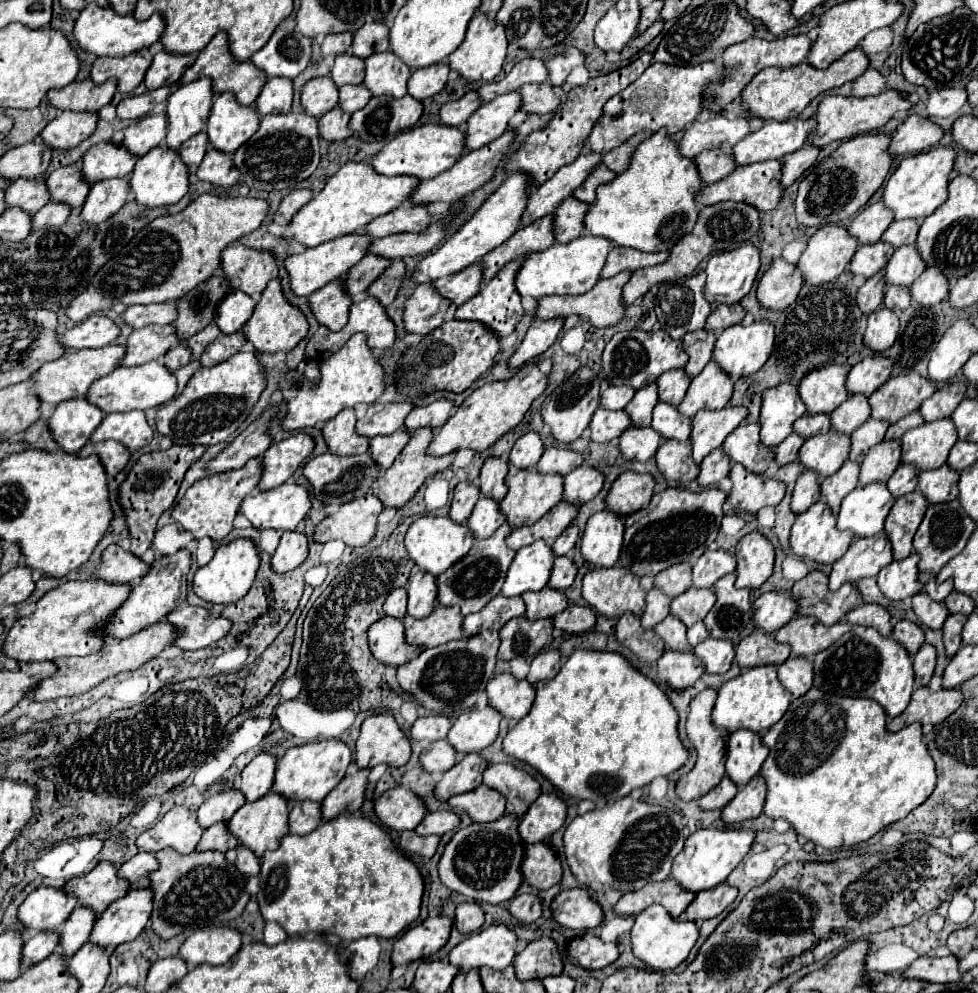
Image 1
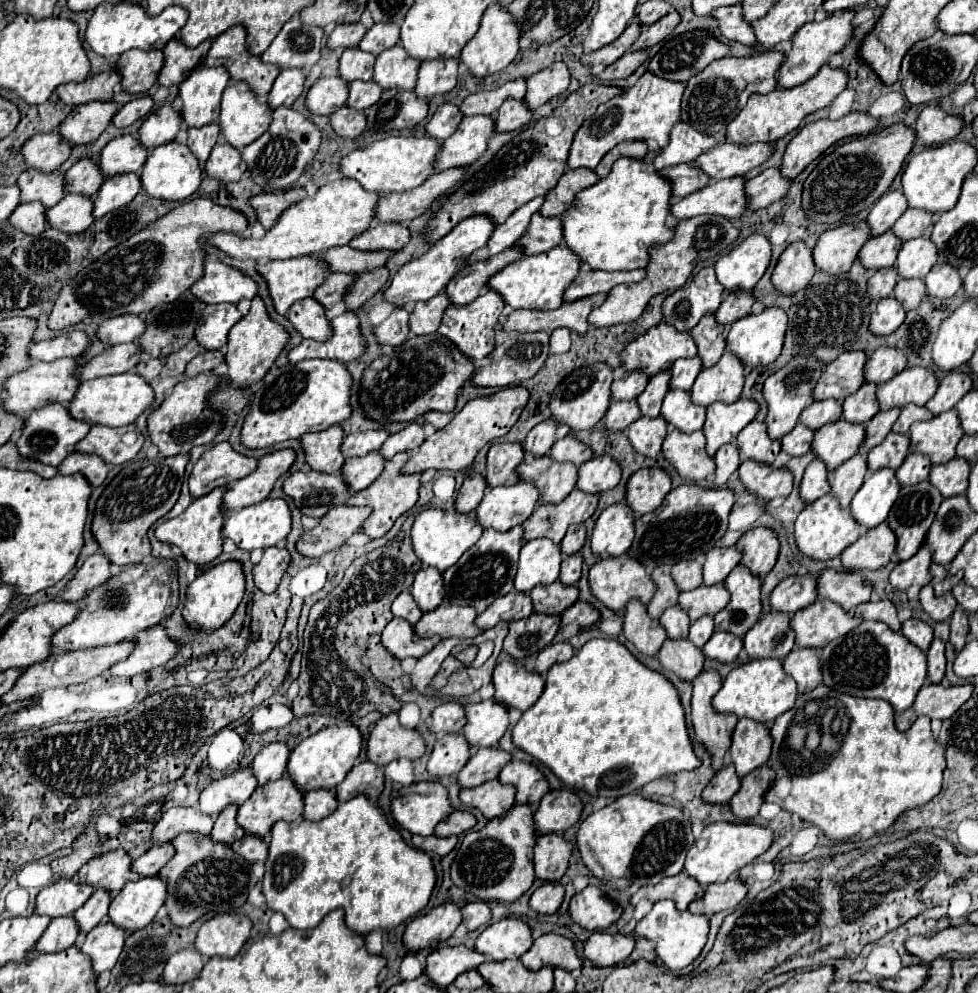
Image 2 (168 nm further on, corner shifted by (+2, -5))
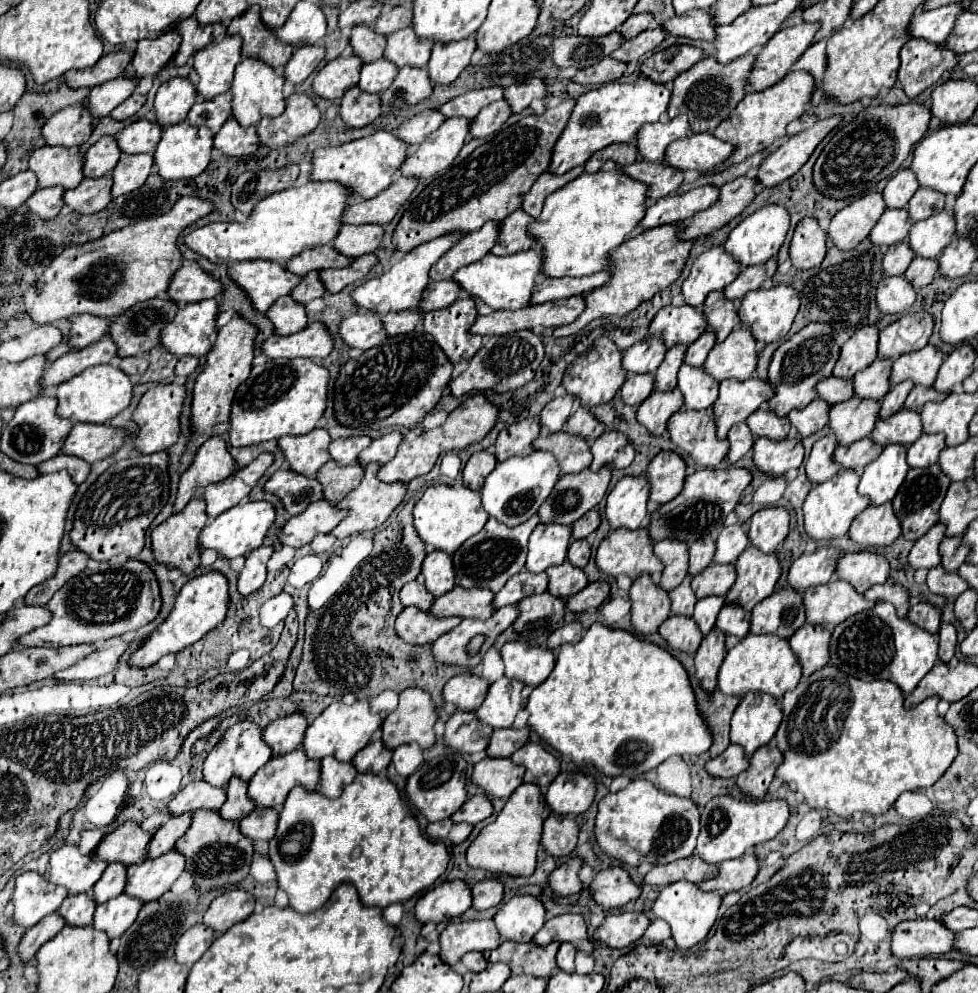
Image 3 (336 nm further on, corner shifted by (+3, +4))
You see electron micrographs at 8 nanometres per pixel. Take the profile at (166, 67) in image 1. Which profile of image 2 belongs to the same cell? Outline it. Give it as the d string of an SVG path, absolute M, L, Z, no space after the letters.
M172 38L166 48L164 48L164 66L160 70L160 76L158 76L158 84L160 86L172 86L172 84L178 84L186 78L186 74L190 74L198 62L206 60L206 54L210 50L212 42L210 40L204 40L200 46L196 48L188 48L188 46L182 46L182 42L178 38Z

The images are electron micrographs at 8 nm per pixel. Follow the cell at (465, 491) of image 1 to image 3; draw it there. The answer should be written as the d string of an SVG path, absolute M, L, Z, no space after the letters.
M487 451L473 453L473 457L467 461L467 465L463 469L463 485L473 491L479 491L485 477L495 469L495 465L497 465L497 461L491 453L487 453Z

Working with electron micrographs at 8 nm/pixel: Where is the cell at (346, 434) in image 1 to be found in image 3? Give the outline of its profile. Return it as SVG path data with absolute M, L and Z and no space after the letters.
M313 429L307 435L287 435L279 439L279 447L285 453L291 469L313 477L321 465L325 465L329 457L331 435L325 429Z

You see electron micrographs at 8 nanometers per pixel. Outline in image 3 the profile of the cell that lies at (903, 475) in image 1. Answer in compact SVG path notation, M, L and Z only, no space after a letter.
M923 435L907 449L907 463L909 467L929 467L937 463L941 449L945 447L943 435Z

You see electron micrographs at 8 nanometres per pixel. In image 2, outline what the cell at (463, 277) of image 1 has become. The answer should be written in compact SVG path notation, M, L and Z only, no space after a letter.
M438 294L426 302L416 302L412 306L410 320L408 320L410 332L416 336L434 334L438 330L438 322L442 320L442 314L448 306L450 306L450 302L444 294Z

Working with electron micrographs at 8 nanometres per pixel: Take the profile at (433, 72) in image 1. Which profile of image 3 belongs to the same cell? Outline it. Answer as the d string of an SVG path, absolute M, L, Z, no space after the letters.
M467 37L465 41L453 41L449 45L435 43L427 65L431 83L439 85L453 83L459 77L459 73L469 65L473 51L475 51L475 37Z

